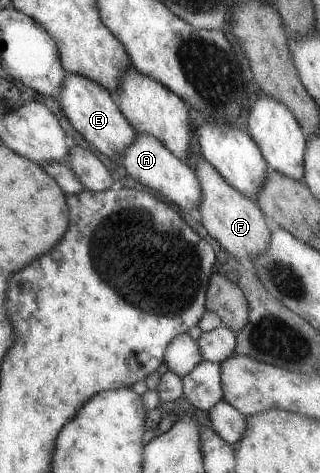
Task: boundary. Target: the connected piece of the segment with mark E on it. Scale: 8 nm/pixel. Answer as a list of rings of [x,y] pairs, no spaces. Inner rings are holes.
[[[68,74],[59,98],[61,109],[67,119],[86,141],[109,159],[120,163],[120,157],[127,147],[135,142],[137,135],[123,112],[120,111],[120,106],[116,103],[113,93],[90,78]]]

